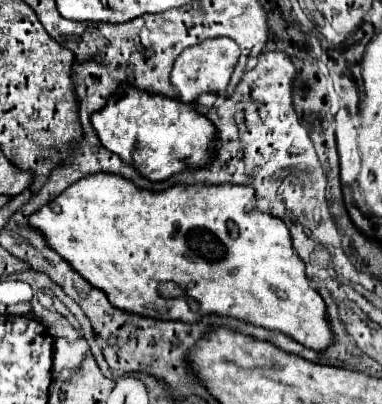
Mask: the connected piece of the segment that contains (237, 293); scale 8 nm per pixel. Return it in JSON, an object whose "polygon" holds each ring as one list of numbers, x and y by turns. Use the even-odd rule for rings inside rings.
{"polygon":[[96,172,96,174,84,176,82,180,70,184,62,194,58,194,46,206,36,210,30,216,28,224,44,236,48,248,56,250,72,266,72,270,78,272,86,282,90,282,94,288,100,288,102,292,106,292,108,300,120,310,142,314,142,316,154,316,160,320,166,318,166,320,182,320,182,322,194,322,196,318,200,318,204,314,216,312,222,316,242,318,246,322,252,322,256,326,264,326,268,330,280,330,280,332,292,336,294,340,298,340,300,344,304,344,306,348,312,348,312,350,324,350,326,346,332,344,332,332,330,332,330,326,326,320,324,300,310,286,310,282,304,274,304,262,300,260,300,256,292,248,292,240,290,240,290,232,288,232,286,224,280,218,258,210,256,194,254,194,254,188,250,188,250,186,244,186,244,184,202,184,202,182,198,182,198,184,174,184,162,192,154,192,154,190,138,188,132,180,128,180,120,174],[162,282,174,282,182,290,182,294,180,296,160,296,158,284,162,284],[190,298,198,302,198,310,190,308,190,304,188,304]]}

